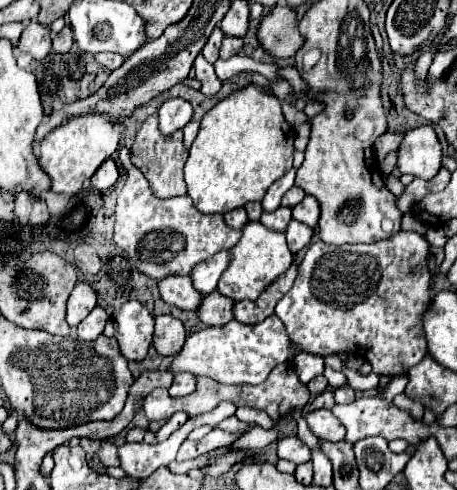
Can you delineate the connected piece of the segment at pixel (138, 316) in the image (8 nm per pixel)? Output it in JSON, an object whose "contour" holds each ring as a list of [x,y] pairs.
{"contour":[[[127,301],[115,315],[115,325],[121,355],[131,363],[143,361],[153,335],[151,313],[139,301]]]}

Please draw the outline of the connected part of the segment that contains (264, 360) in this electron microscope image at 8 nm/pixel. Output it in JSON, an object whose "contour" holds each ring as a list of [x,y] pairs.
{"contour":[[[271,315],[263,323],[243,325],[229,321],[221,327],[207,327],[187,337],[185,347],[175,357],[171,373],[191,371],[195,375],[205,375],[223,385],[259,385],[267,379],[275,365],[281,365],[289,359],[289,337],[281,319]]]}

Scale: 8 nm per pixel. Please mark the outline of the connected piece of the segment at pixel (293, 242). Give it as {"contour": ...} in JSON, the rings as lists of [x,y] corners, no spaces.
{"contour":[[[293,219],[293,221],[289,223],[285,235],[287,235],[289,251],[291,251],[293,255],[297,255],[305,245],[309,245],[309,239],[311,239],[311,235],[313,235],[313,229]]]}

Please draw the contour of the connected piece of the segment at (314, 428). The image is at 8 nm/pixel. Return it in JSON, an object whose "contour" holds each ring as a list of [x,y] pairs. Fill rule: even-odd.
{"contour":[[[317,409],[307,413],[307,425],[319,441],[343,441],[345,427],[329,409]]]}

